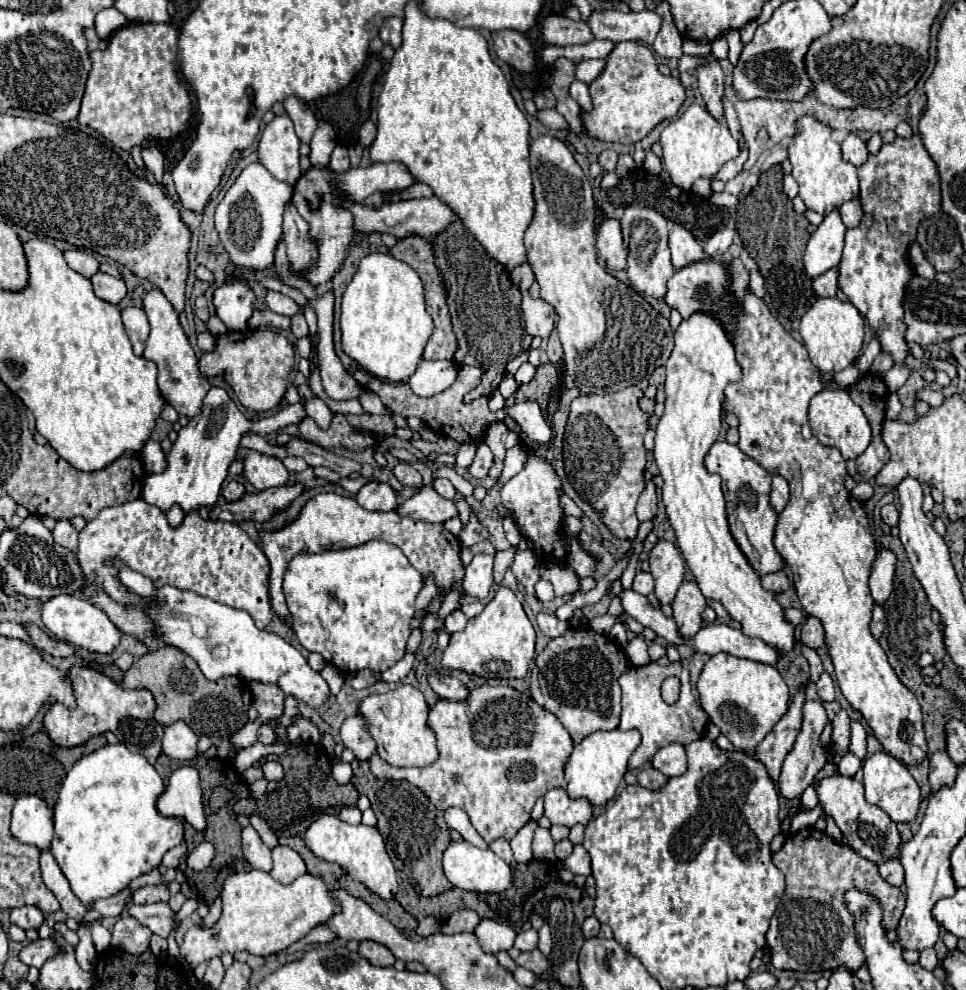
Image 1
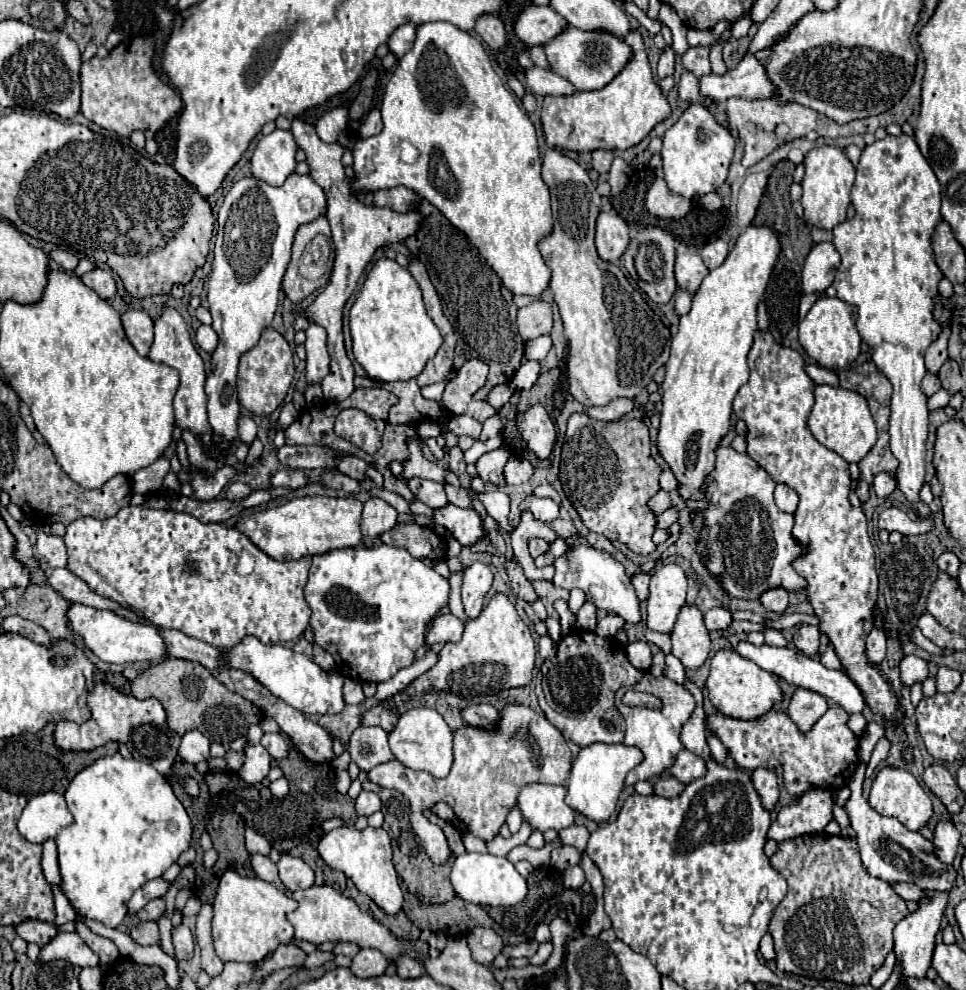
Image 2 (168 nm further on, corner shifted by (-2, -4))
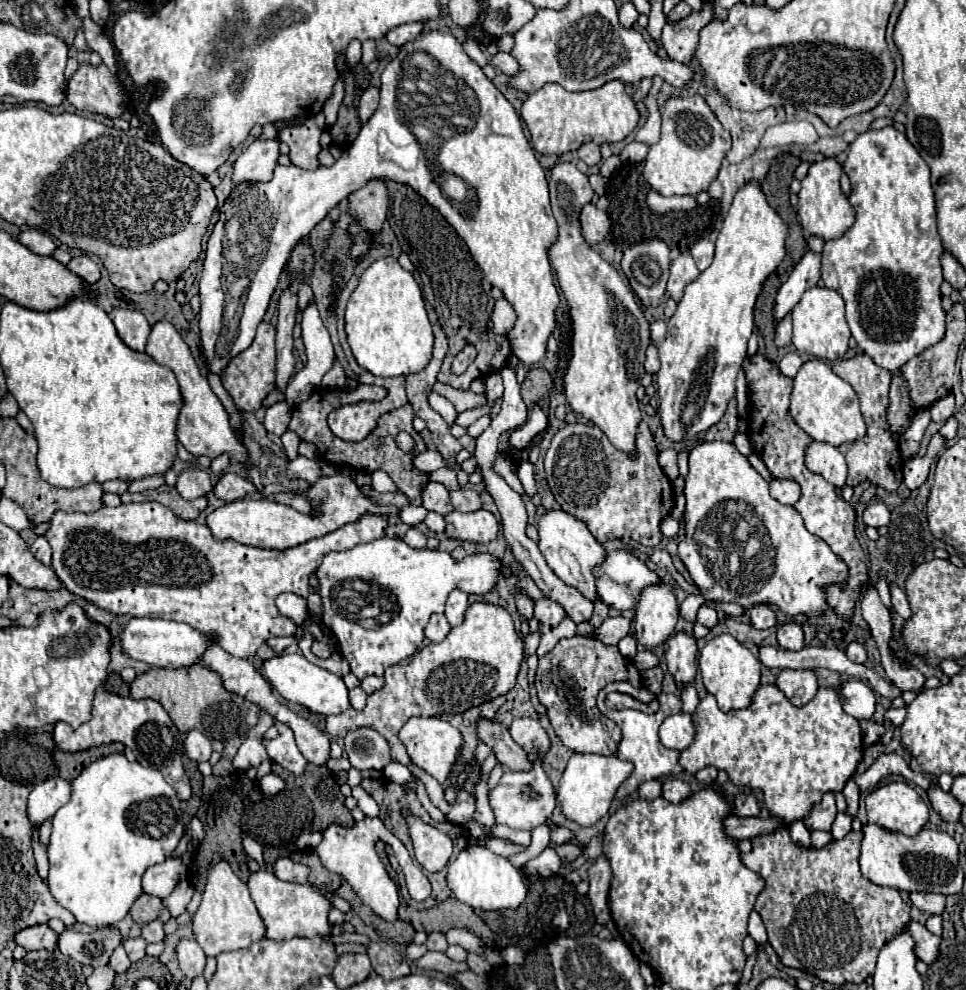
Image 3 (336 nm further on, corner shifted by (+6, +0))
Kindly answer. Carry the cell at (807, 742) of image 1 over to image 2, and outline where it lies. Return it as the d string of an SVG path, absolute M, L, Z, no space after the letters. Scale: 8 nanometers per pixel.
M797 688L795 694L791 696L789 716L803 732L807 732L825 712L827 712L827 700L817 692Z

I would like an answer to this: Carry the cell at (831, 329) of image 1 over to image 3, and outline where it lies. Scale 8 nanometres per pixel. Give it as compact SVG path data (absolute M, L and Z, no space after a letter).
M819 286L809 288L799 300L799 304L793 308L791 316L793 316L793 346L797 348L799 354L815 356L825 362L835 362L845 356L851 332L845 320L845 302L835 290Z

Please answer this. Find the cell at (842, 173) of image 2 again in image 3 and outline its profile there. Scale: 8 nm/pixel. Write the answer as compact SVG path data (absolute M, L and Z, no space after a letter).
M823 158L821 162L813 162L807 176L801 180L797 218L807 234L821 236L823 240L833 240L839 238L845 230L849 230L849 226L855 222L853 208L839 186L841 174L841 164L835 158Z

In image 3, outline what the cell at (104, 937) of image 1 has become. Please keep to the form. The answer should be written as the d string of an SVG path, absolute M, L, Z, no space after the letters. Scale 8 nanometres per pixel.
M109 754L93 764L71 782L71 800L53 816L49 842L49 890L53 898L67 908L79 924L93 928L115 926L125 918L131 904L141 896L141 876L153 866L169 858L183 836L179 798L167 780L155 768L145 768L139 762L129 762L123 754Z

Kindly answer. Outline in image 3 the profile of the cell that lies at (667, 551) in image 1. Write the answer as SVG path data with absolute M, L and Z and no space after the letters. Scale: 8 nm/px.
M661 580L657 584L645 586L635 610L635 634L639 644L653 648L667 642L679 620L679 604L673 584Z

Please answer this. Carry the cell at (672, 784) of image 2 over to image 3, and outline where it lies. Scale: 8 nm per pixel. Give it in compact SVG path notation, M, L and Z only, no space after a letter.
M667 778L667 780L663 780L663 798L665 800L669 800L673 804L679 804L689 794L691 794L691 788L683 780L679 780L679 778Z

